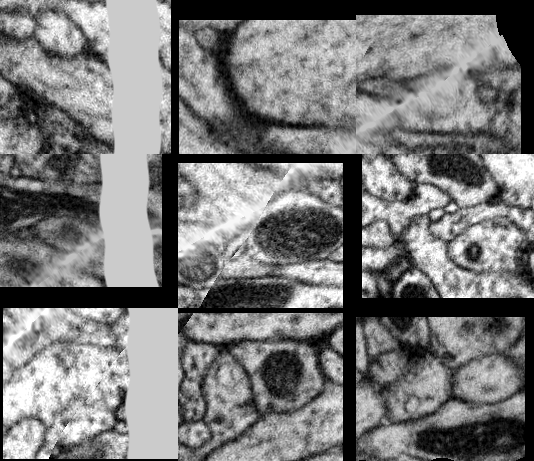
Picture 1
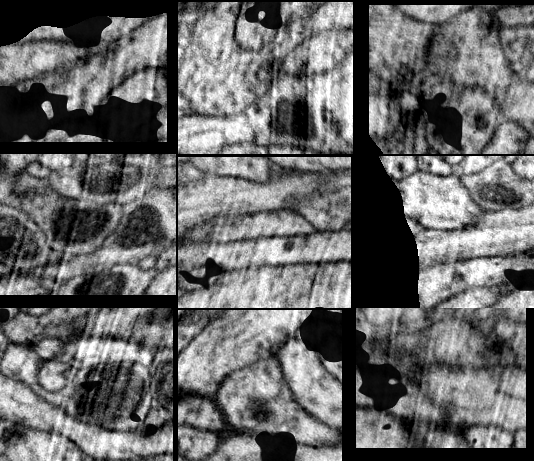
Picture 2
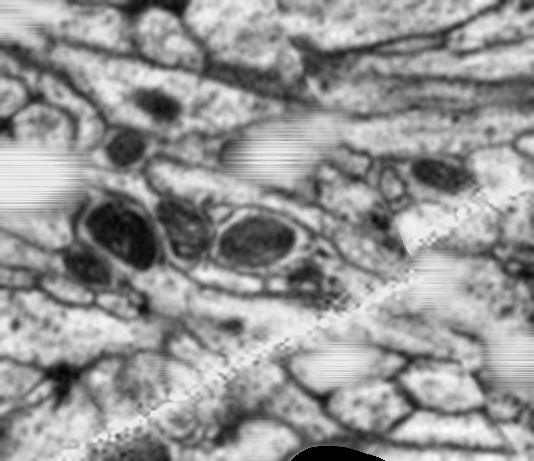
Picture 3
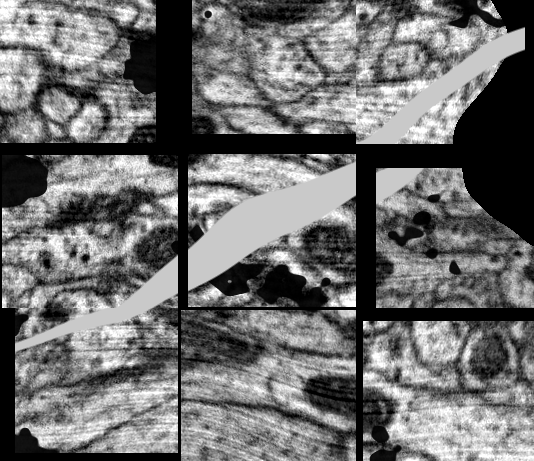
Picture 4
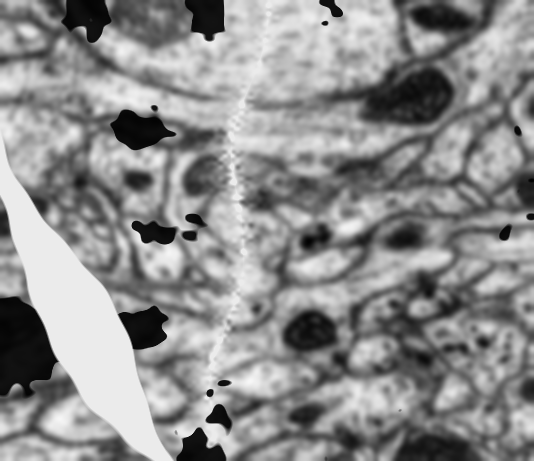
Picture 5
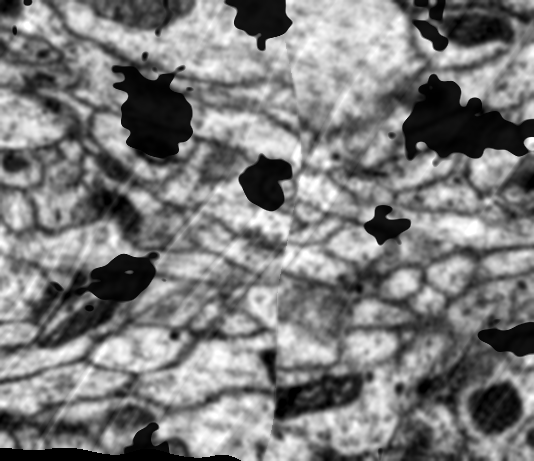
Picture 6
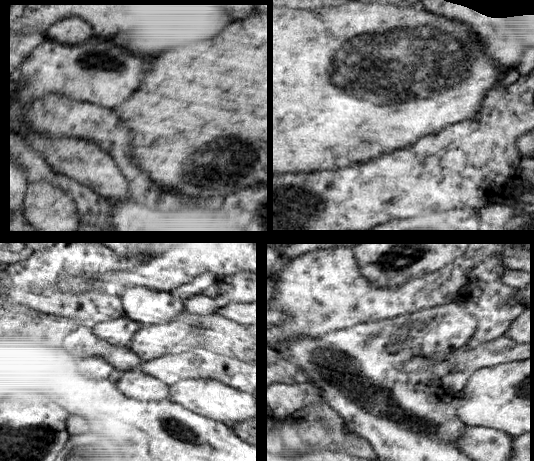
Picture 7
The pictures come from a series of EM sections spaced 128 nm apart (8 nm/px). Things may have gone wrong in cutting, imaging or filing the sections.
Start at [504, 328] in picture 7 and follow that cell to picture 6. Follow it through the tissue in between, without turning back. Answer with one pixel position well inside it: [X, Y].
[60, 198]

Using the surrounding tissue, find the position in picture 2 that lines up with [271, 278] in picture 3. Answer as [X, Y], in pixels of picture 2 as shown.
[87, 360]

